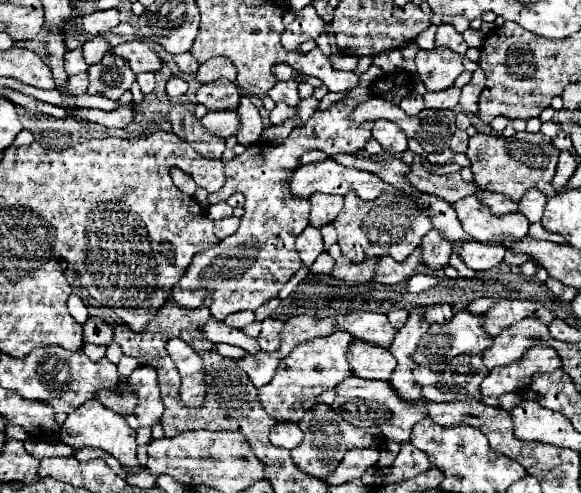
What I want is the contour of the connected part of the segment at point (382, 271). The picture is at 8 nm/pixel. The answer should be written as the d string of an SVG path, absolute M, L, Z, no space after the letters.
M417 248L403 264L395 262L393 258L389 256L381 256L377 266L375 266L375 276L371 278L371 282L375 284L385 284L385 286L391 286L391 284L397 284L401 280L407 280L411 278L411 274L421 266L421 250Z

